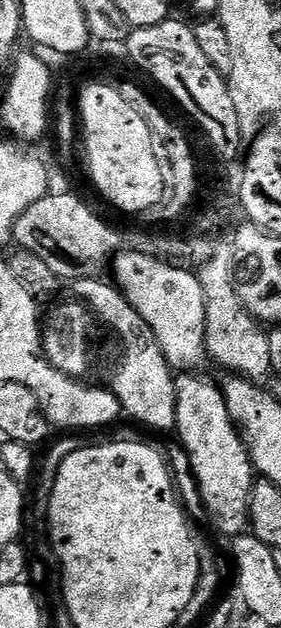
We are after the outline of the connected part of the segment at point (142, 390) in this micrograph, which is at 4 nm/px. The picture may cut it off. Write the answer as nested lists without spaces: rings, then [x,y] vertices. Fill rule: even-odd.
[[[81,277],[74,282],[74,300],[84,304],[100,322],[104,321],[109,328],[115,329],[119,341],[123,344],[123,354],[119,357],[119,366],[111,377],[109,388],[119,400],[119,408],[135,421],[148,425],[151,429],[175,429],[177,415],[177,395],[175,394],[175,378],[171,364],[165,359],[153,331],[137,315],[133,303],[125,299],[119,286],[110,280],[103,281],[99,277]]]

